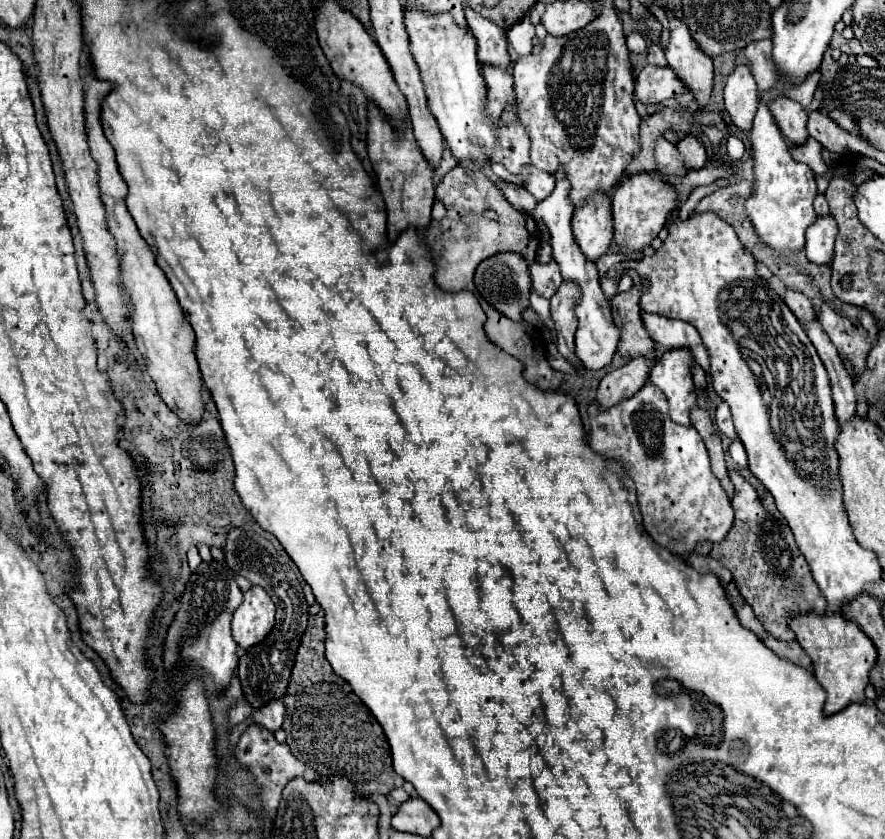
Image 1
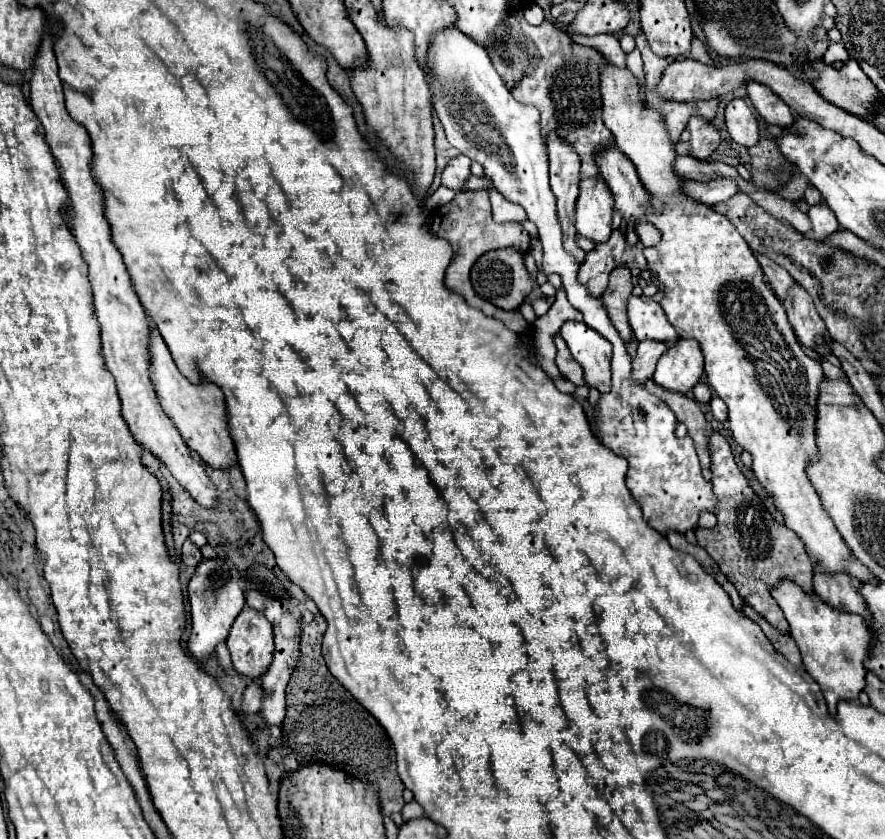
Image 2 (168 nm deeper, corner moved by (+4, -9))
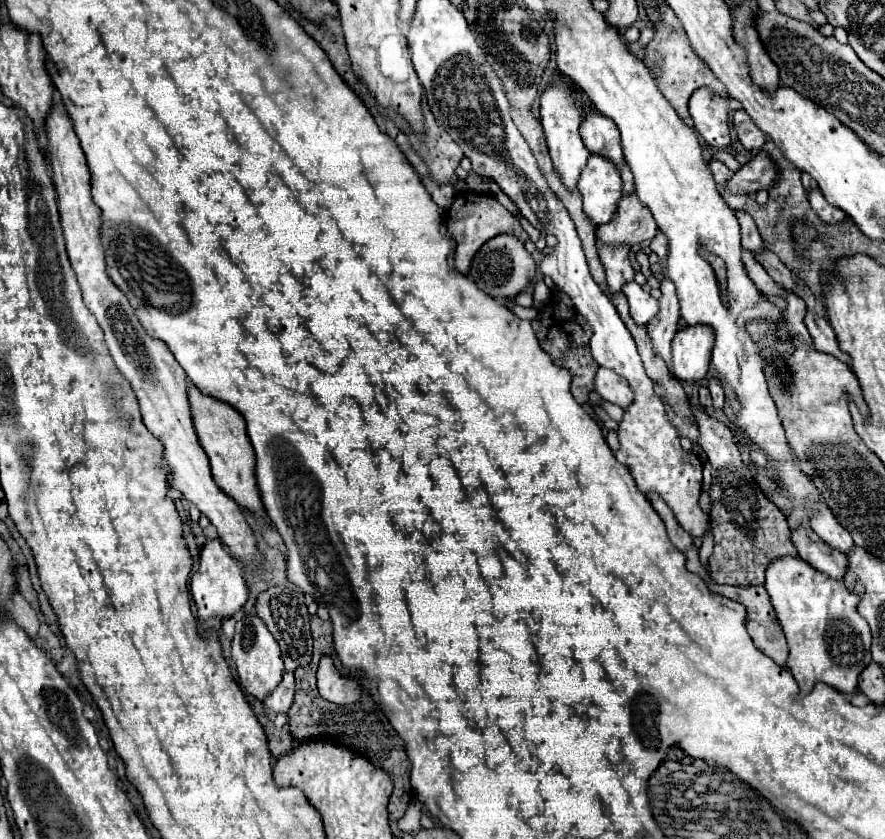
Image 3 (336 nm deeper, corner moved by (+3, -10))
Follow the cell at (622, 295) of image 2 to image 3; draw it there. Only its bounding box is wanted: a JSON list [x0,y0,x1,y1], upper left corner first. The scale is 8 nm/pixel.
[598,243,634,293]

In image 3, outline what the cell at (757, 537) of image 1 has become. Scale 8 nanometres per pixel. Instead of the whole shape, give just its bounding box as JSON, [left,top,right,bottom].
[692,407,796,587]

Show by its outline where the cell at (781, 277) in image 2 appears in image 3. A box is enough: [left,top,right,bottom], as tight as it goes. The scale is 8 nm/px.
[736,211,764,253]

